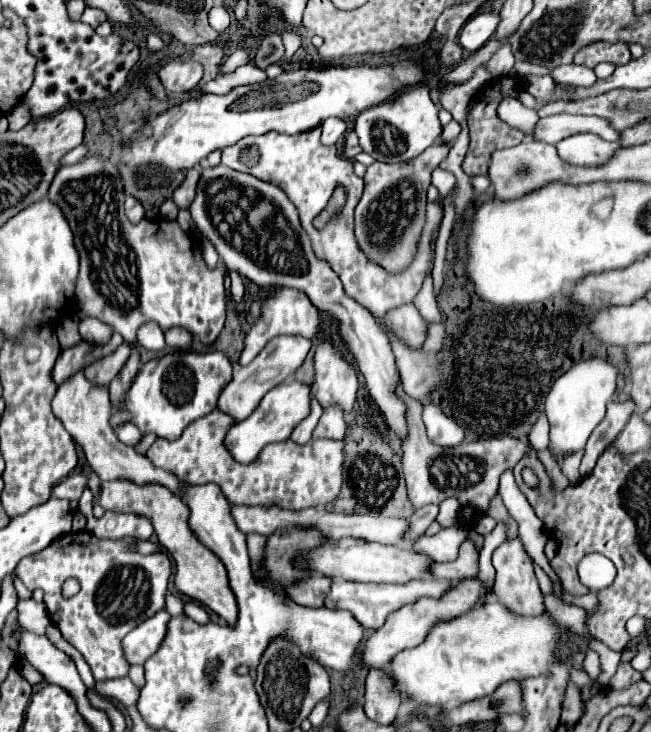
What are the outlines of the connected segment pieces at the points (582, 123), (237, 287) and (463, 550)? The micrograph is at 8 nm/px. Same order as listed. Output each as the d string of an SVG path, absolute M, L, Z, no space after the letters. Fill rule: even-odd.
M568 113L540 119L536 125L534 137L538 141L556 145L560 139L566 139L568 135L578 135L580 131L594 133L606 141L620 141L620 131L616 131L610 123L604 123L604 119L584 117L584 115L568 115Z
M232 271L230 273L230 279L232 279L232 287L230 287L230 299L232 299L232 303L242 303L242 299L244 299L244 283L242 283L242 279L240 279L240 275L236 273L236 271Z
M470 540L460 547L460 553L454 561L448 563L436 563L432 567L434 577L450 579L450 581L460 581L460 579L472 579L478 573L479 551Z

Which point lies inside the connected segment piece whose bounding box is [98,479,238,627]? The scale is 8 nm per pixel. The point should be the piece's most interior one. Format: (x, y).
(199, 574)

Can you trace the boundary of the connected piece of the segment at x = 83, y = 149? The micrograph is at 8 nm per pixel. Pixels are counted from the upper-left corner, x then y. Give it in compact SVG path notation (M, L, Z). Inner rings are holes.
M80 145L80 147L76 147L76 149L72 149L70 153L66 153L66 155L64 155L62 165L68 165L68 163L78 163L78 161L82 161L82 159L86 157L86 153L88 153L88 147L86 147L86 145Z

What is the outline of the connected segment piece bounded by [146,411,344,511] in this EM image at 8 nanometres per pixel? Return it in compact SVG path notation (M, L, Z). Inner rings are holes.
M212 411L196 423L190 423L180 439L156 439L156 443L146 451L146 457L156 463L156 467L164 467L164 471L172 471L178 479L186 483L204 485L216 483L224 497L236 505L280 505L290 511L302 511L316 505L326 505L340 495L340 487L344 483L344 441L320 439L310 441L306 445L298 445L294 441L270 443L250 465L240 465L224 451L224 435L228 435L230 427L236 421L222 411Z

